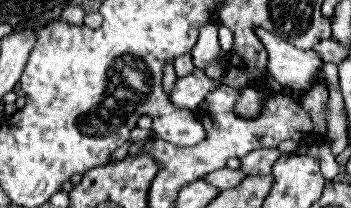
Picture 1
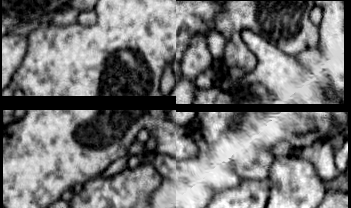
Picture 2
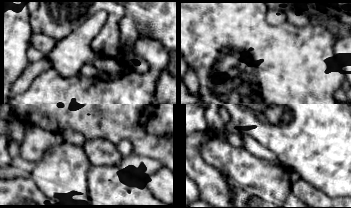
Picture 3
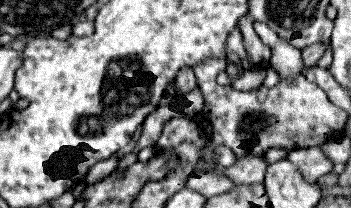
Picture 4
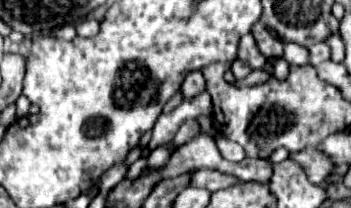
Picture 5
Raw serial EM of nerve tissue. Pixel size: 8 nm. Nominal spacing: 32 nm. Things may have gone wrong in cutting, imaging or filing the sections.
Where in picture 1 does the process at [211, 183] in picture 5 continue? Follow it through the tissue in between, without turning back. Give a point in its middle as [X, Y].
[224, 178]

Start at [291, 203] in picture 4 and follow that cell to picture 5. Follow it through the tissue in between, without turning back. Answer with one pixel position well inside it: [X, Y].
[297, 198]

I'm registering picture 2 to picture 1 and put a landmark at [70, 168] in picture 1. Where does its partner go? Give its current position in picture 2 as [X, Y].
[69, 177]

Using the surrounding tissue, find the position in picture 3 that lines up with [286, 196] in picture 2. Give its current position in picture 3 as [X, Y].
[69, 178]

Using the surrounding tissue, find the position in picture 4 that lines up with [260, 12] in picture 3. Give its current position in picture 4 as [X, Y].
[103, 22]

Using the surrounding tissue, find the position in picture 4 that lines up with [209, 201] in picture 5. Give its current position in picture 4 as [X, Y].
[200, 207]

